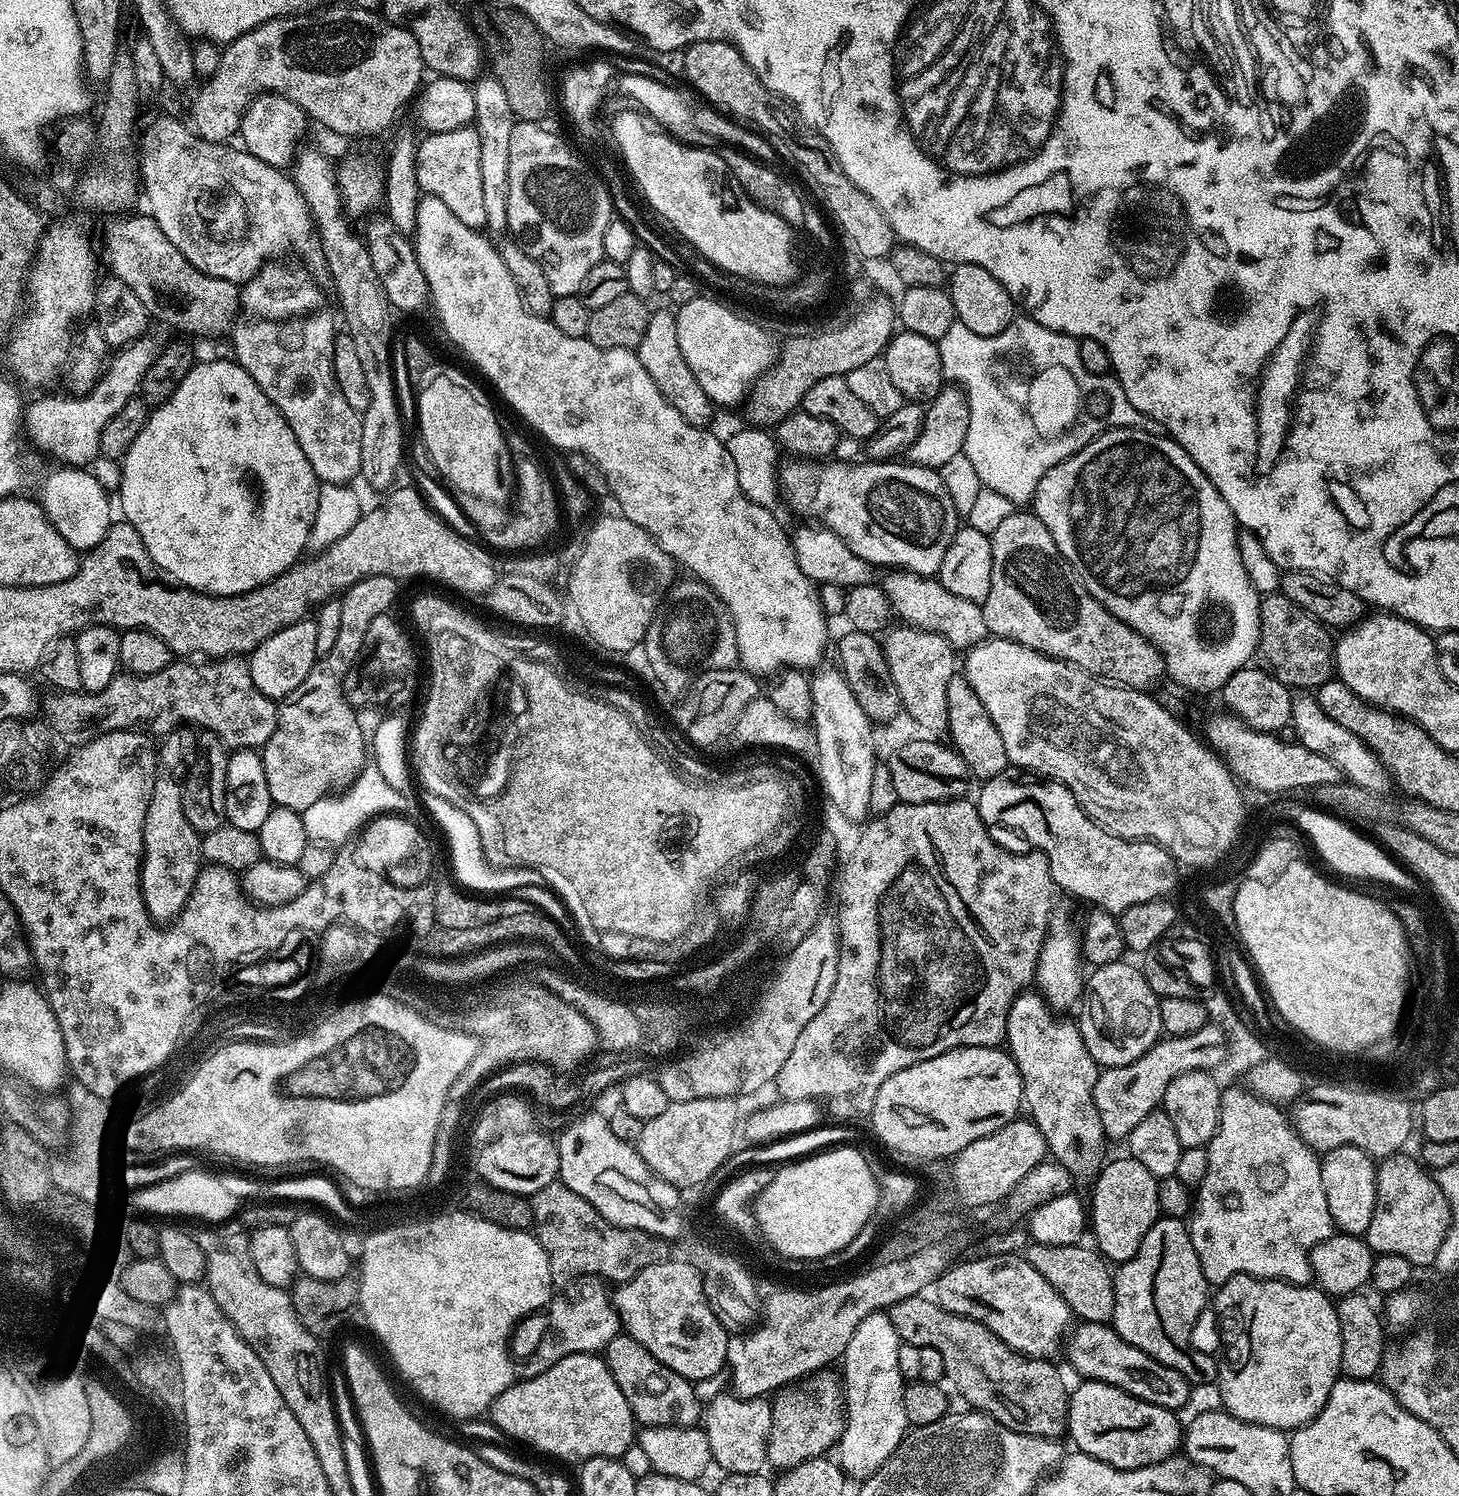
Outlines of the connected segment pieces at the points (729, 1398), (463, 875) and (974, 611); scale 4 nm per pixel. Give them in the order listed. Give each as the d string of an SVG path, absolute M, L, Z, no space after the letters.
M719 1394L703 1409L702 1427L706 1438L710 1438L710 1454L717 1469L724 1468L720 1470L725 1473L750 1474L765 1467L772 1429L772 1405L765 1397Z
M425 793L423 798L425 808L446 838L450 852L450 864L455 876L453 879L462 888L476 894L506 894L509 893L506 892L508 890L528 886L541 887L544 884L542 876L533 871L532 868L492 870L491 865L484 857L484 851L481 850L481 838L478 835L478 828L474 826L474 820L470 818L468 812L460 810L456 804L447 802L440 795Z
M903 570L893 571L889 576L892 577L886 583L888 602L893 613L904 619L901 621L905 625L938 634L957 650L973 648L989 635L983 607L966 598L958 598L958 594L950 594L950 590L946 590L946 586L942 586L939 579L918 576Z

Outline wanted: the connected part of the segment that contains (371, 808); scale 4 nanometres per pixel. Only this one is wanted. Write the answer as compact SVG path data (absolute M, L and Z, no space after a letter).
M372 762L365 763L356 773L355 779L340 791L344 790L345 792L340 792L337 796L327 794L318 798L314 806L310 806L302 813L306 834L314 834L314 842L319 842L322 834L322 838L326 838L326 845L343 845L353 839L375 816L399 813L406 799L405 793L399 792Z

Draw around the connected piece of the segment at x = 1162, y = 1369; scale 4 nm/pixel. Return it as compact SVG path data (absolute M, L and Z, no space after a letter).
M1077 1323L1070 1340L1072 1364L1084 1380L1106 1382L1134 1398L1142 1398L1142 1402L1154 1402L1154 1406L1163 1408L1177 1410L1187 1402L1190 1385L1185 1376L1170 1366L1162 1366L1162 1362L1150 1358L1150 1354L1130 1346L1130 1342L1123 1340L1108 1324Z

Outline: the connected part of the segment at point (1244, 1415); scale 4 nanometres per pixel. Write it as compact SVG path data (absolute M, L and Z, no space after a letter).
M1234 1274L1225 1284L1219 1285L1214 1292L1214 1308L1216 1316L1220 1319L1220 1340L1224 1343L1224 1357L1218 1360L1218 1385L1221 1392L1223 1409L1234 1418L1242 1419L1246 1423L1254 1423L1262 1427L1277 1428L1281 1430L1295 1430L1309 1424L1320 1413L1322 1406L1330 1396L1330 1390L1336 1381L1341 1379L1340 1359L1342 1358L1342 1334L1338 1326L1338 1314L1333 1297L1316 1286L1302 1284L1288 1284L1284 1280L1257 1280L1254 1276Z

